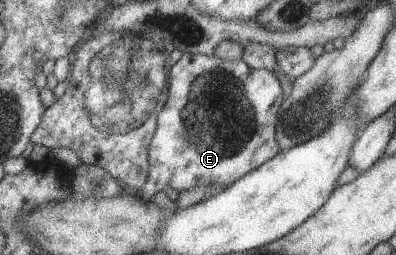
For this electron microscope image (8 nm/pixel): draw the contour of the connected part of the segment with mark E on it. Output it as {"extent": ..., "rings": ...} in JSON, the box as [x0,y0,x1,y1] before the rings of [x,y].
{"extent":[138,53,282,202],"rings":[[[182,53],[181,58],[169,68],[167,100],[157,115],[155,132],[150,140],[148,180],[138,193],[140,200],[150,202],[151,197],[166,186],[178,192],[200,186],[224,189],[268,162],[280,152],[275,128],[282,100],[282,88],[274,72],[249,68],[243,61]]]}

